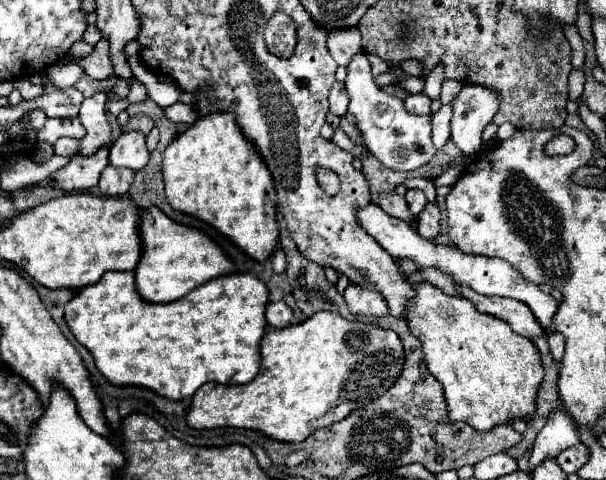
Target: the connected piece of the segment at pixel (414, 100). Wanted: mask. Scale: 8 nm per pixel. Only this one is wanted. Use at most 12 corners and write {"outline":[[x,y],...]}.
{"outline":[[410,94],[406,108],[418,116],[432,114],[432,100],[424,94]]}

